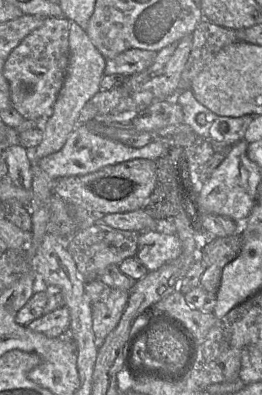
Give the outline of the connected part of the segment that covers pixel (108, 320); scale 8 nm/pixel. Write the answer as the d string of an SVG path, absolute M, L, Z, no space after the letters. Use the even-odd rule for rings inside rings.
M105 287L99 301L92 304L92 329L95 337L104 339L118 325L127 305L129 292Z

